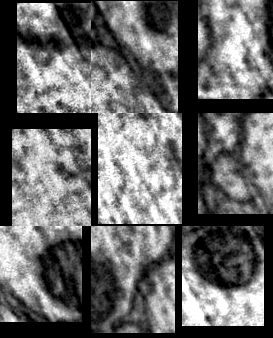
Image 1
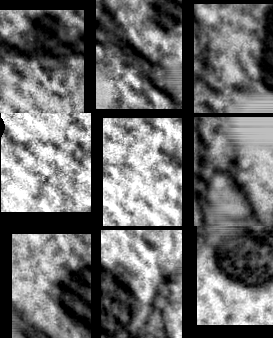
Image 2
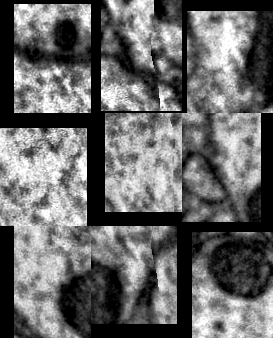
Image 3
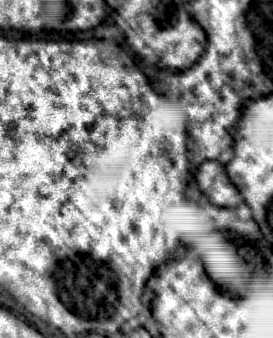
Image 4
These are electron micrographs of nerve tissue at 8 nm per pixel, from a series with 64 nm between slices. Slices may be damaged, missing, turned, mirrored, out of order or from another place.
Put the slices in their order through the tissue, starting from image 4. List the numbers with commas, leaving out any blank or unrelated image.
4, 1, 2, 3

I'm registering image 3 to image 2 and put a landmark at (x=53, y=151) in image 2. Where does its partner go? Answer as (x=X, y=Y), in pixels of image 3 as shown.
(x=49, y=191)

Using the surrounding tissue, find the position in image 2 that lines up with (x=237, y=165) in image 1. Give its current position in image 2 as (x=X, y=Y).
(x=233, y=181)

